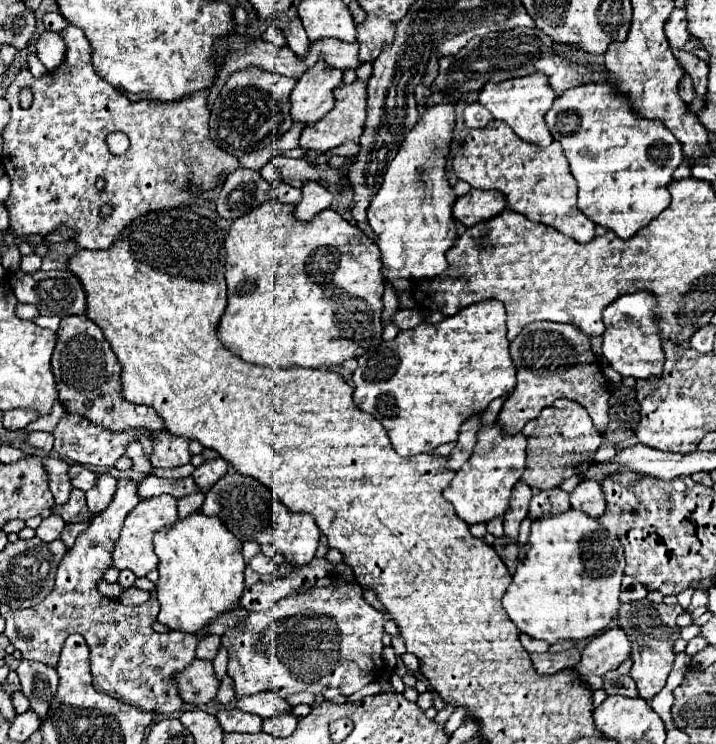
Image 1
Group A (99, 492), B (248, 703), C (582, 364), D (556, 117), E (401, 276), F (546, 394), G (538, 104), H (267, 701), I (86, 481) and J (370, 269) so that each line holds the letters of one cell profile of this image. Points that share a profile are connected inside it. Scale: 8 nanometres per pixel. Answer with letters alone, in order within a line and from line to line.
A
B H
C F
D
E
G
I
J

